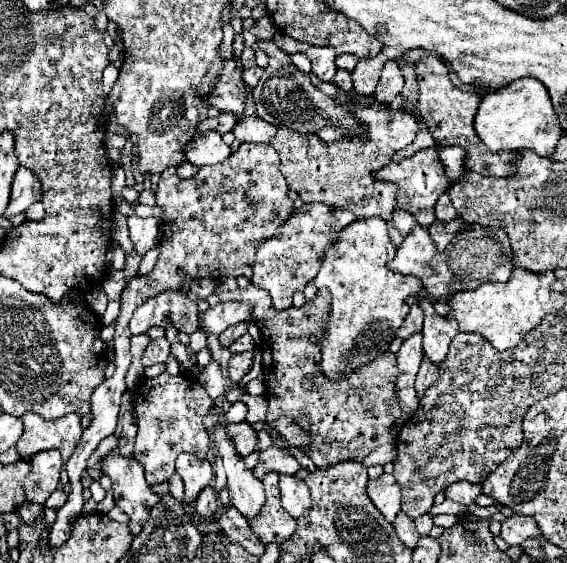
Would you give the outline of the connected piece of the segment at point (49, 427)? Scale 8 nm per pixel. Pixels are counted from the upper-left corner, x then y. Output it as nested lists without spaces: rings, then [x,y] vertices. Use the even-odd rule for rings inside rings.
[[[24,415],[24,433],[16,443],[16,449],[22,457],[32,457],[38,451],[58,449],[62,459],[70,459],[78,439],[82,437],[82,427],[78,415],[66,415],[54,421],[42,419],[40,415]]]

